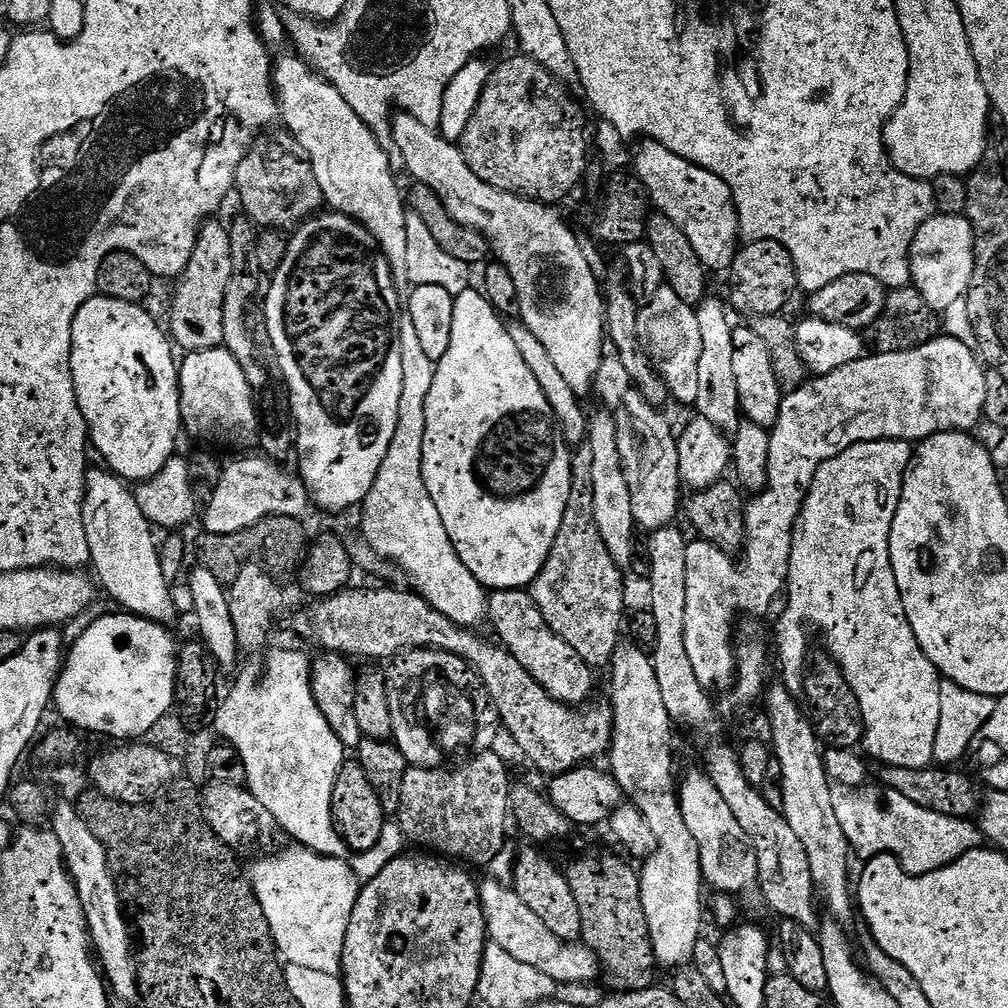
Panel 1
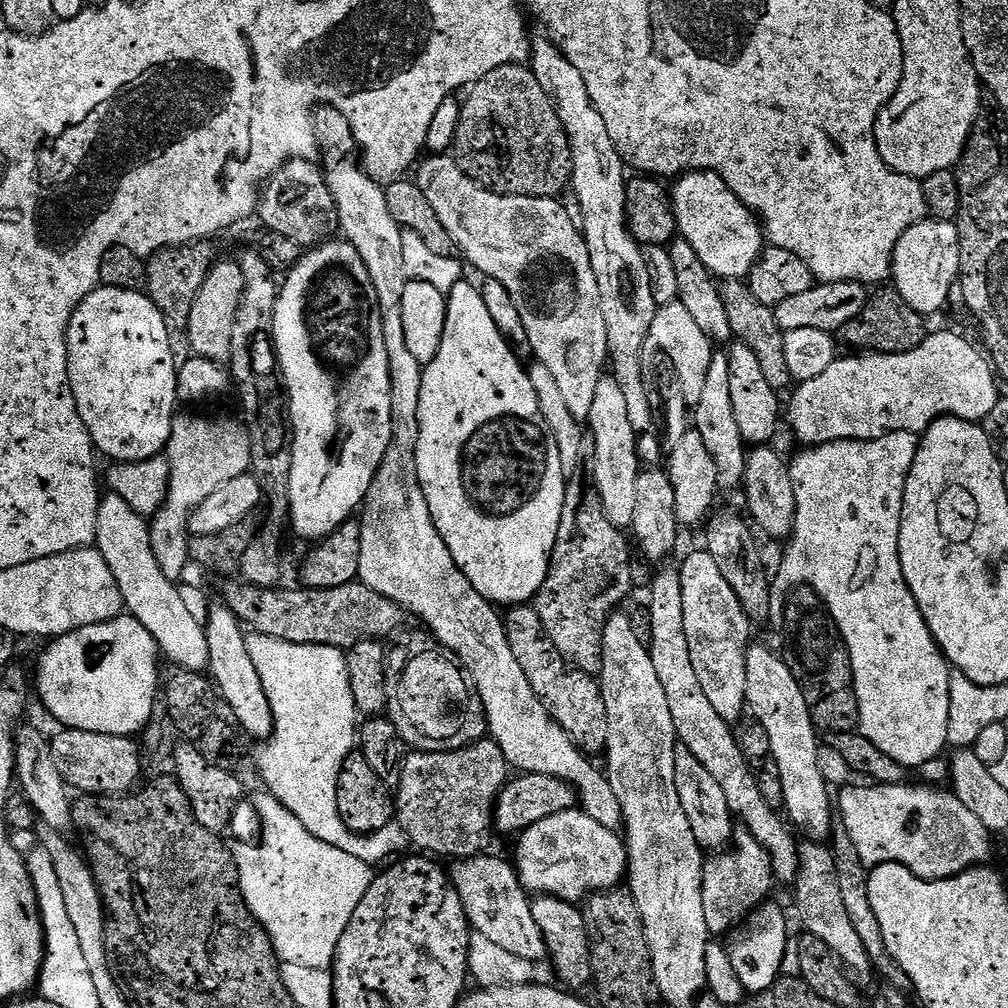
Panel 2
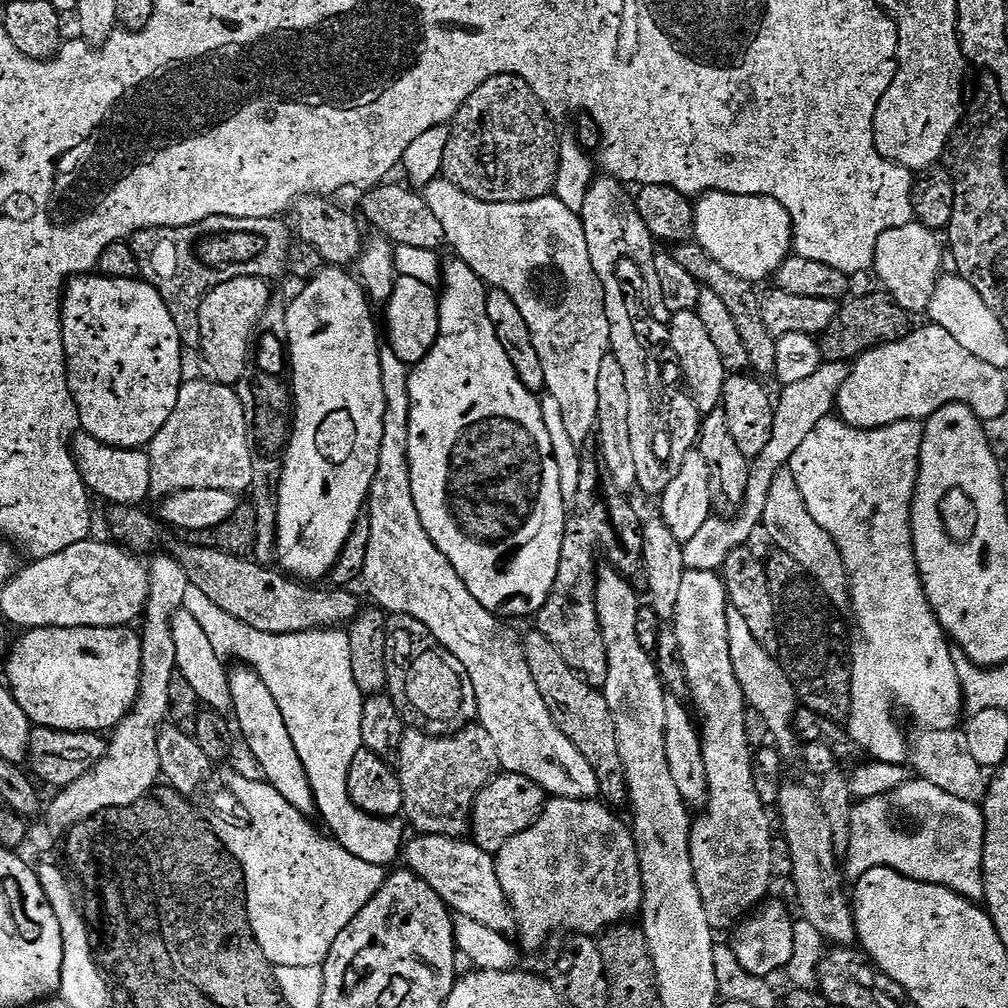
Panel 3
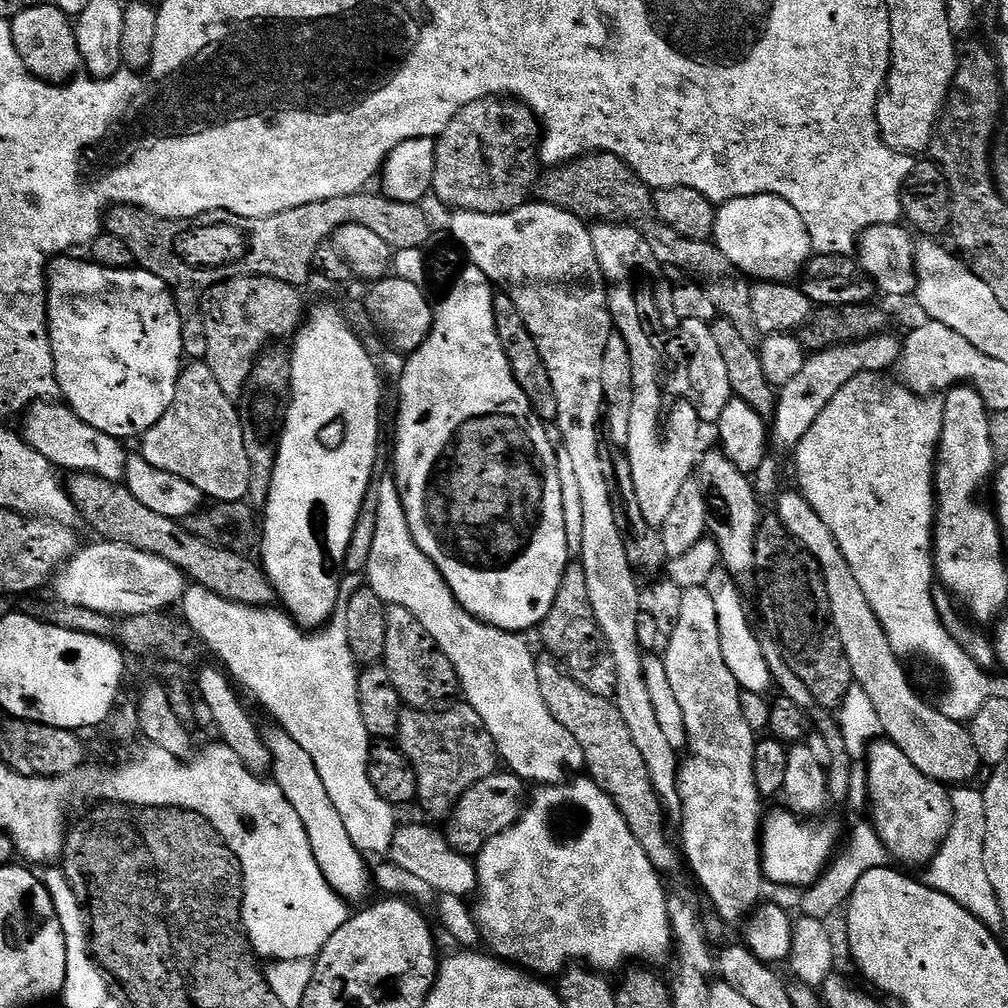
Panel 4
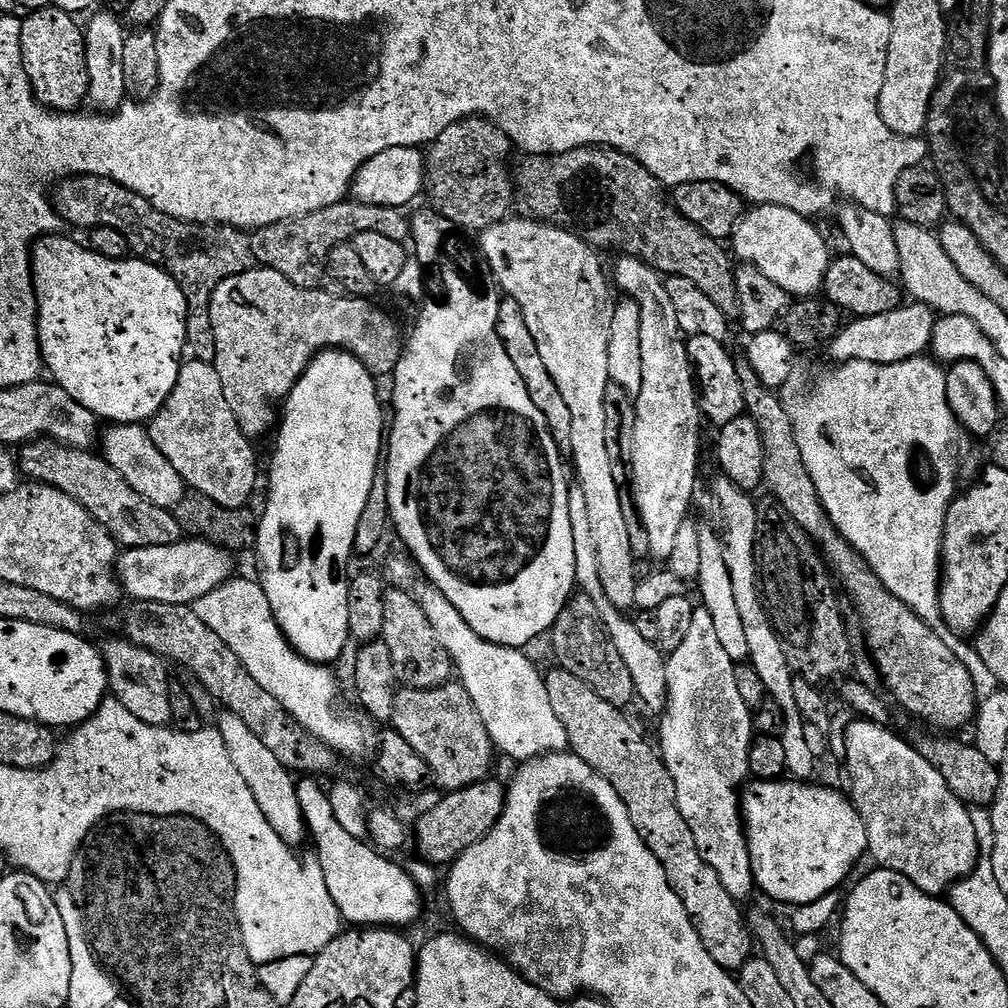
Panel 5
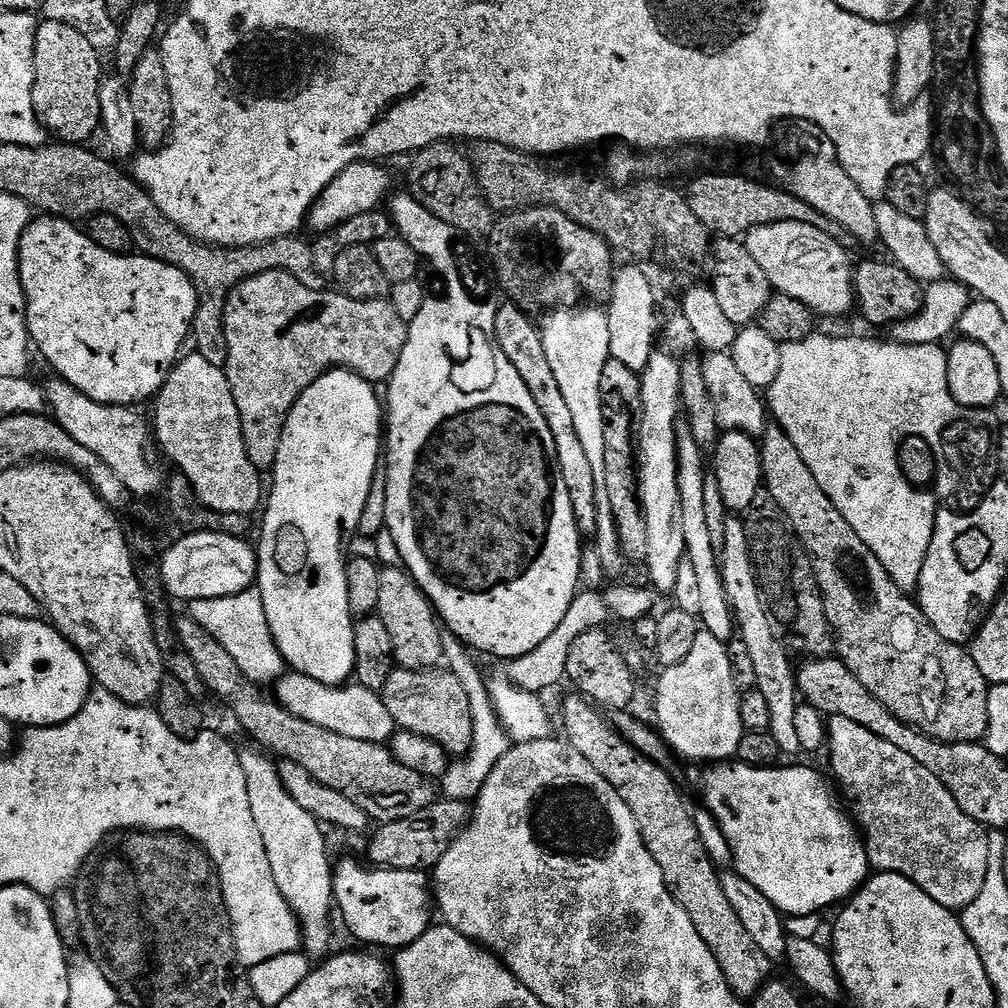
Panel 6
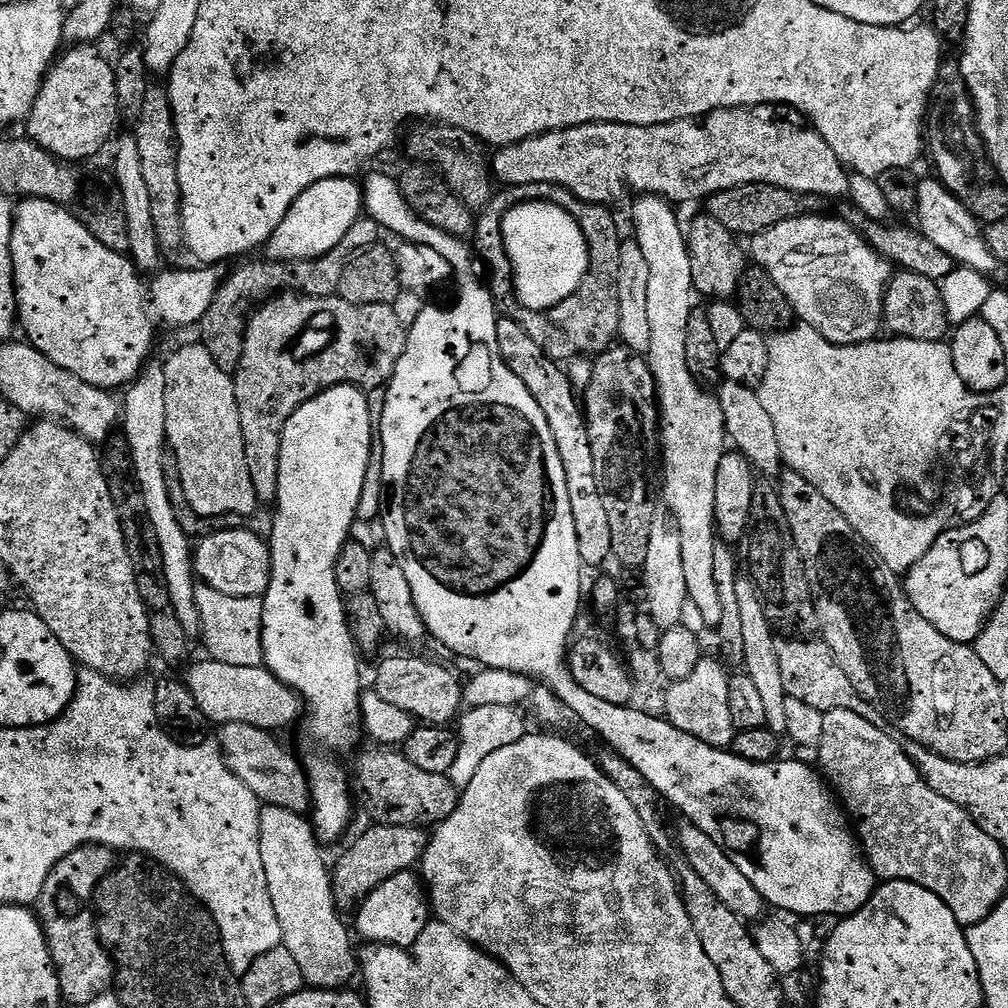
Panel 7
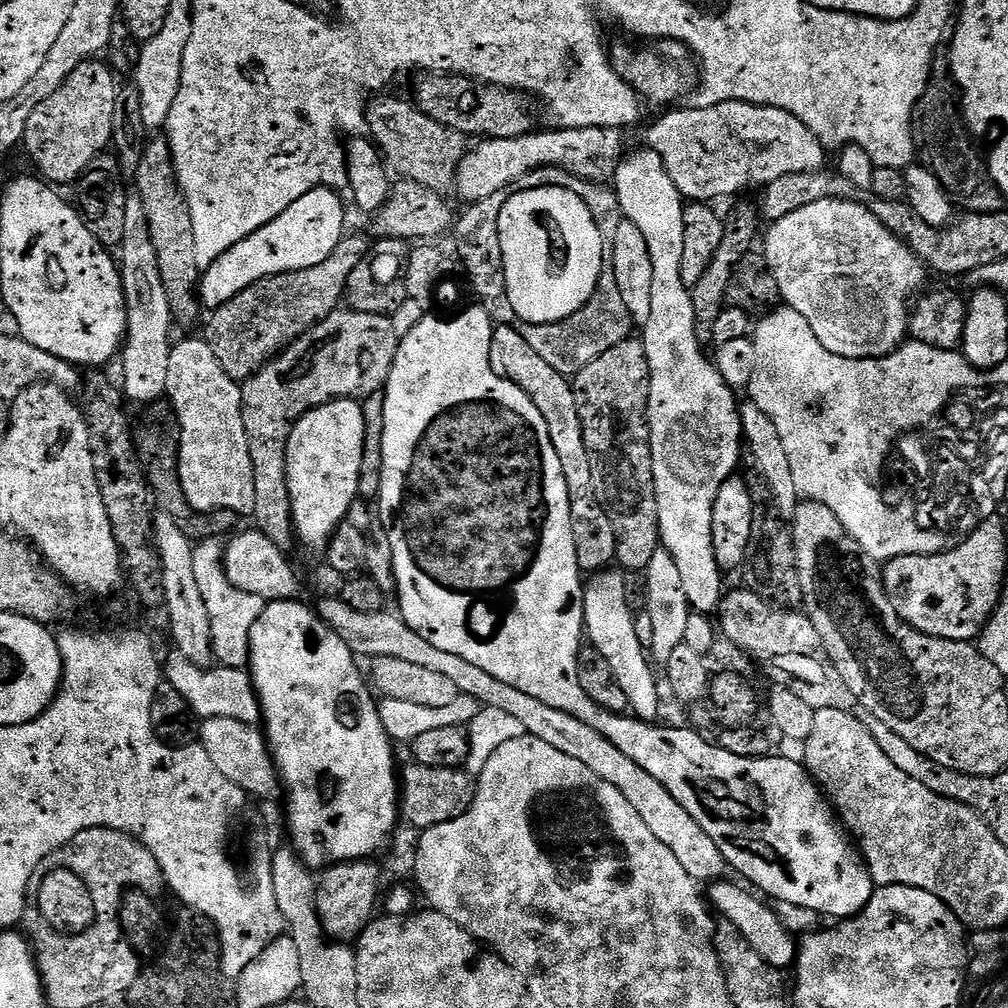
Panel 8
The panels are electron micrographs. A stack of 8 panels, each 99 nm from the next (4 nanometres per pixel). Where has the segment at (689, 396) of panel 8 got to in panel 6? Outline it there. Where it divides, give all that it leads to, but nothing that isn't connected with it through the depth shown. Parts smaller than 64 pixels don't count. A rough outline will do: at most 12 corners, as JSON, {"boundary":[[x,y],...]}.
{"boundary":[[676,437],[686,558],[698,577],[703,631],[729,641],[732,607],[706,526],[706,454]]}

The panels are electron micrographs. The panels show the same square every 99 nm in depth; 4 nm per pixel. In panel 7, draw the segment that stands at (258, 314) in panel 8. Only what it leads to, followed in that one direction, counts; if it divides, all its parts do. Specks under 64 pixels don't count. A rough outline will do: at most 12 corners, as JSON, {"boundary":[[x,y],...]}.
{"boundary":[[361,218],[322,258],[248,258],[223,277],[199,343],[231,373],[242,325],[282,292],[334,296],[346,261],[381,243]]}

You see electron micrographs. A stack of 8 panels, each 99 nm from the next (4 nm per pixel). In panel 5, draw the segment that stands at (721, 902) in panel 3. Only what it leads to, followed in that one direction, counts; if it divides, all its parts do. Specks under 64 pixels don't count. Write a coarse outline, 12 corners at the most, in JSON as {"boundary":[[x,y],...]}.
{"boundary":[[710,610],[667,657],[660,759],[726,894],[756,888],[754,716]]}

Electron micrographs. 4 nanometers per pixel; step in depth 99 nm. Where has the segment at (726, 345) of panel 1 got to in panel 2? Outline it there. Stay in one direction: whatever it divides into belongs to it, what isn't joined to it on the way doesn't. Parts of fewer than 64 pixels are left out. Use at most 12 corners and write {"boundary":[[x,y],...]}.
{"boundary":[[713,355],[694,430],[717,489],[739,489],[749,449],[730,402],[727,355]]}

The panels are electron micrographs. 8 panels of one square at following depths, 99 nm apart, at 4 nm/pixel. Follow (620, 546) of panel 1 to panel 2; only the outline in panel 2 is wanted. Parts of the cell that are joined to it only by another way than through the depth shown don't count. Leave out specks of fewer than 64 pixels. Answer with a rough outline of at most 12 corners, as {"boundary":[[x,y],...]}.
{"boundary":[[601,375],[586,424],[604,513],[631,527],[638,433],[615,376]]}

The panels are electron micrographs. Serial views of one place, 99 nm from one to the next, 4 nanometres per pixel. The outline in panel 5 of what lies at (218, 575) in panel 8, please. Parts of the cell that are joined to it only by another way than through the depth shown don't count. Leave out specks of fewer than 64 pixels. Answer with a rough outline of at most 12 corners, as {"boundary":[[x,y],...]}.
{"boundary":[[255,579],[198,598],[262,690],[341,757],[364,732],[333,669],[293,650]]}

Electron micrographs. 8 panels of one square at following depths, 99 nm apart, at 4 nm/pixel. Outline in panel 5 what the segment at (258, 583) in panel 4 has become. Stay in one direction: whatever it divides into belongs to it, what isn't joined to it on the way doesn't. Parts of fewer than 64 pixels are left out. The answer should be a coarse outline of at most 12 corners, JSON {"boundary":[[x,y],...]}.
{"boundary":[[33,440],[29,481],[70,494],[121,549],[182,539],[175,515],[146,502],[87,448]]}

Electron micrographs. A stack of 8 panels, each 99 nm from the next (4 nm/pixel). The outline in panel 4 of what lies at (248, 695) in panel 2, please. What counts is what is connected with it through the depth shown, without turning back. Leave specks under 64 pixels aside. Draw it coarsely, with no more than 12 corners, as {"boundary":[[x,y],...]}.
{"boundary":[[264,728],[271,779],[302,818],[322,878],[346,902],[369,861],[342,826],[314,758]]}

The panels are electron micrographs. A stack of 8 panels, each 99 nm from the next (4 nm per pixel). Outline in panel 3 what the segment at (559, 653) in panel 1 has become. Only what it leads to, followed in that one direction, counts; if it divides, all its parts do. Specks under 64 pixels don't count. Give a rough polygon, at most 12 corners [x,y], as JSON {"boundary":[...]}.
{"boundary":[[535,630],[526,666],[558,730],[582,750],[609,805],[624,804],[622,754],[603,691]]}

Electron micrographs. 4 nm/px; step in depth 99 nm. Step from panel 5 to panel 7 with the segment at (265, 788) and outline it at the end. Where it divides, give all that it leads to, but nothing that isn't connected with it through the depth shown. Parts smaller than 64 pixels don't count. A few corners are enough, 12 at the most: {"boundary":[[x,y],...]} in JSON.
{"boundary":[[260,809],[282,946],[309,988],[358,972],[316,830]]}

